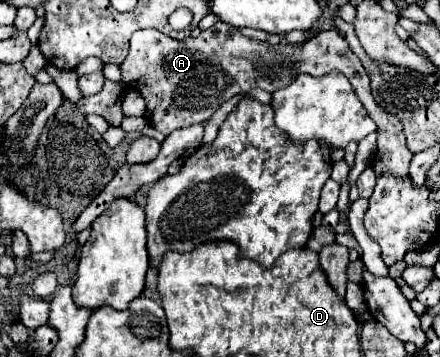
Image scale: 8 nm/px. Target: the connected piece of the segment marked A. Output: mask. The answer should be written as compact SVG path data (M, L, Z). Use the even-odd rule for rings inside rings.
M216 22L198 38L186 40L172 40L170 36L158 30L138 30L130 40L130 52L122 64L122 80L104 80L104 86L98 94L82 98L76 106L82 114L98 114L104 116L112 126L118 126L122 122L124 92L138 90L146 100L146 116L150 124L158 126L158 130L164 136L168 136L178 128L206 122L220 104L224 104L240 92L250 92L254 88L274 92L290 84L300 72L324 76L332 70L342 72L350 80L358 100L366 106L370 118L378 126L378 150L372 164L376 176L380 178L382 174L394 174L396 178L410 178L408 168L412 152L406 148L402 124L398 118L378 108L370 94L370 78L362 62L350 50L344 36L336 30L324 30L316 38L302 44L280 42L278 46L250 40L242 36L238 30L234 30L234 26L226 26L226 22Z

